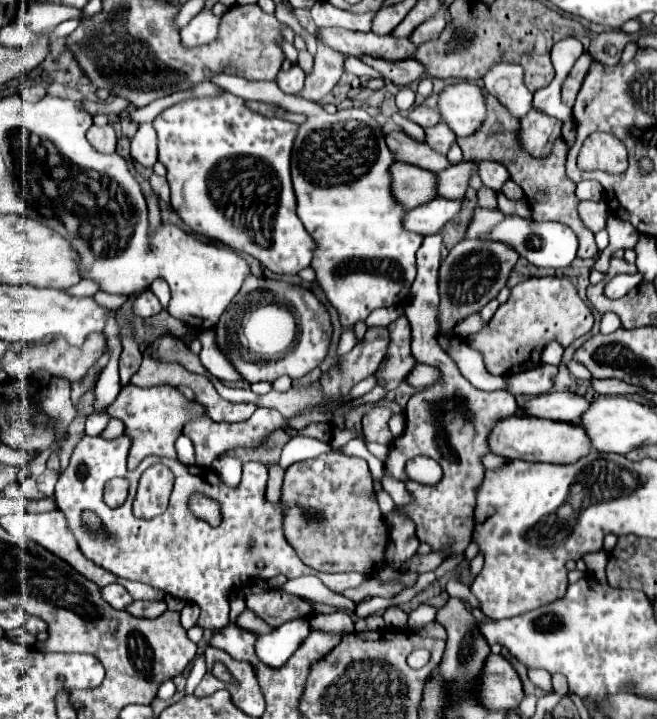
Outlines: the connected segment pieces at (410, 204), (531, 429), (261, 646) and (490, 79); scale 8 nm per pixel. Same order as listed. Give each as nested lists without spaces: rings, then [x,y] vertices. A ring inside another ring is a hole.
[[[396,163],[390,169],[390,189],[394,199],[404,209],[414,209],[422,203],[436,199],[436,177],[414,165]]]
[[[512,415],[512,417],[496,421],[496,425],[492,427],[488,435],[488,447],[494,455],[500,455],[508,461],[524,459],[524,461],[542,461],[542,463],[572,463],[590,451],[584,429],[572,423],[560,423],[560,421],[538,419],[538,417],[528,417],[528,415],[524,417]]]
[[[308,619],[284,623],[278,629],[272,629],[268,635],[260,635],[256,639],[256,655],[264,665],[280,669],[290,659],[290,655],[300,647],[300,643],[308,637],[308,633]]]
[[[494,65],[484,77],[484,87],[494,95],[512,117],[522,119],[532,109],[532,93],[522,81],[524,71],[516,65]]]

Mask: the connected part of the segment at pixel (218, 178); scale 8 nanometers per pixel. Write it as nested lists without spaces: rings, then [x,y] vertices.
[[[224,93],[216,99],[192,99],[192,101],[182,101],[178,105],[172,105],[168,109],[164,109],[154,121],[152,127],[156,129],[158,135],[158,161],[166,167],[166,179],[170,185],[170,197],[172,197],[172,207],[176,209],[176,213],[180,215],[180,219],[198,235],[204,235],[208,239],[220,241],[236,251],[244,251],[248,255],[252,255],[254,259],[258,259],[266,269],[270,269],[276,275],[296,275],[300,269],[308,267],[312,261],[312,249],[314,249],[314,241],[312,237],[306,233],[302,221],[296,217],[296,197],[292,193],[292,181],[290,181],[290,151],[292,151],[292,141],[296,137],[296,123],[284,121],[284,119],[268,119],[262,115],[256,115],[254,111],[250,111],[244,105],[244,99],[232,95],[232,93]]]

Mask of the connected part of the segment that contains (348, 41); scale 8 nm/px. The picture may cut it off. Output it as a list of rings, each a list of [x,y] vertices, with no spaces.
[[[324,27],[320,29],[320,43],[352,57],[360,55],[372,55],[372,57],[384,57],[384,59],[406,59],[414,55],[414,45],[410,45],[408,37],[396,39],[392,35],[376,35],[376,33],[360,33],[360,31],[348,31],[348,29],[332,29]]]

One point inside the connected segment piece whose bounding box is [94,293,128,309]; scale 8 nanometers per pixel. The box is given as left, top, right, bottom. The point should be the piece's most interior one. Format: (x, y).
(112, 301)

